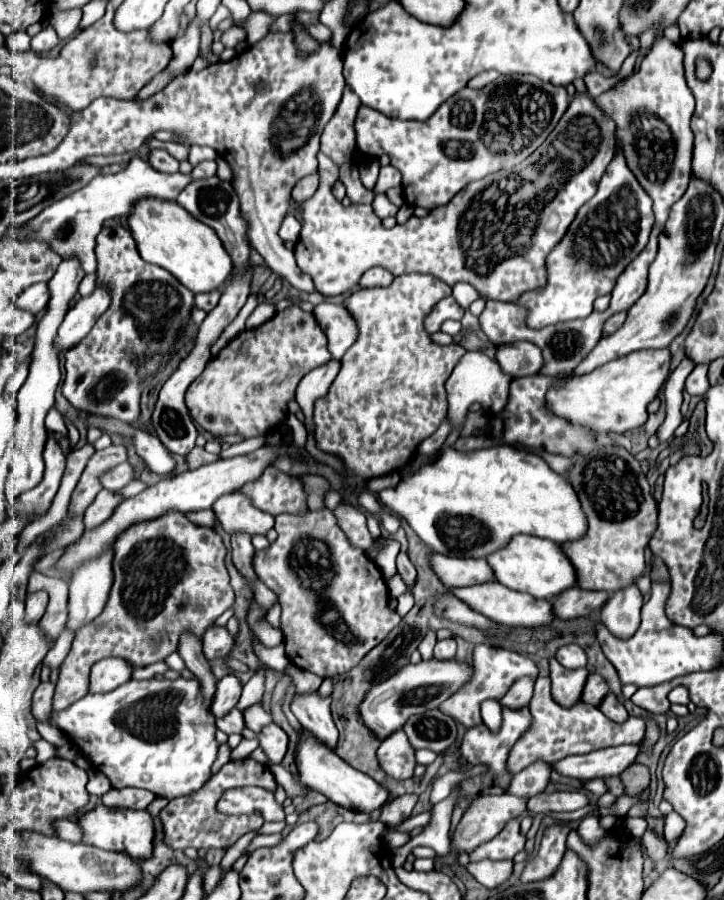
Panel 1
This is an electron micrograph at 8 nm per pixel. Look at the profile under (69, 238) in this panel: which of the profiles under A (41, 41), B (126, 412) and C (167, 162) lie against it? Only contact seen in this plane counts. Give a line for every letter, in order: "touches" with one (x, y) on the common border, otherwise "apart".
A: apart
B: touches (94, 251)
C: touches (159, 170)

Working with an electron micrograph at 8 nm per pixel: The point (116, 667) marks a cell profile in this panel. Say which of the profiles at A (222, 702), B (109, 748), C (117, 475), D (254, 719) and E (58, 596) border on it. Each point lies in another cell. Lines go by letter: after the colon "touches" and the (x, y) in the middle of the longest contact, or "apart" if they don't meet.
A: apart
B: touches (112, 689)
C: apart
D: apart
E: apart

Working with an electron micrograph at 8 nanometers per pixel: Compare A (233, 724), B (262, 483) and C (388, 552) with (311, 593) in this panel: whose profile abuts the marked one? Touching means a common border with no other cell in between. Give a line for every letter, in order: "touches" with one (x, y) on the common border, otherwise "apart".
A: apart
B: touches (290, 513)
C: touches (380, 570)

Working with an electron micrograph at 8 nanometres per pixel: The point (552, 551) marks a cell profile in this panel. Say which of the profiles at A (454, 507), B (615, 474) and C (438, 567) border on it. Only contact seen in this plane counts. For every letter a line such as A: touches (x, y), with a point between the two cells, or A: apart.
A: touches (524, 534)
B: touches (570, 563)
C: touches (489, 569)

